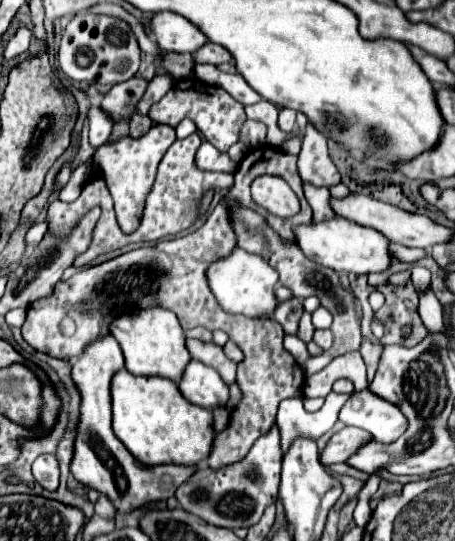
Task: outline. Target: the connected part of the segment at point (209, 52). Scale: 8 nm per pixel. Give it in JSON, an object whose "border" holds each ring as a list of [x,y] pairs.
{"border":[[[212,42],[198,48],[192,56],[194,56],[194,64],[214,64],[214,66],[218,66],[218,64],[224,64],[224,62],[232,60],[232,56],[226,48],[218,46],[218,44],[212,44]]]}

